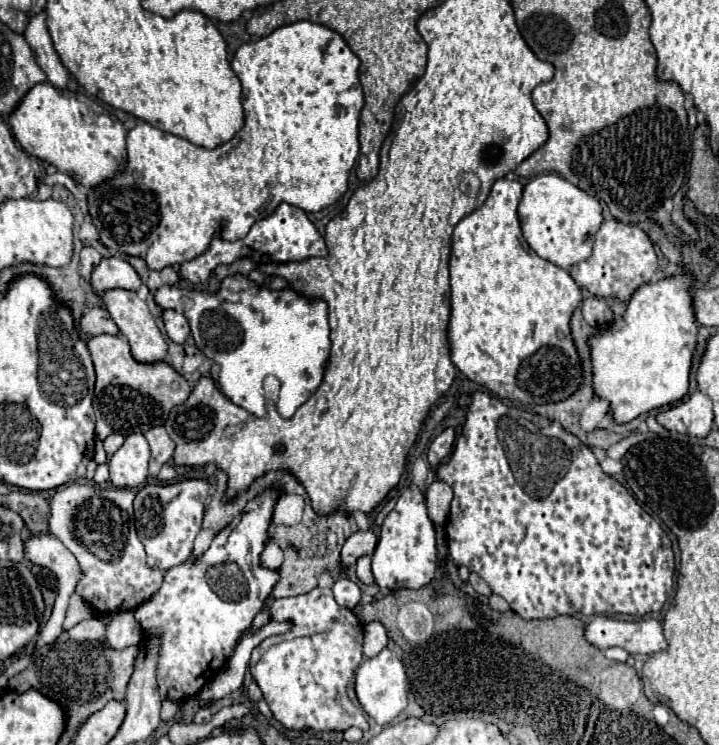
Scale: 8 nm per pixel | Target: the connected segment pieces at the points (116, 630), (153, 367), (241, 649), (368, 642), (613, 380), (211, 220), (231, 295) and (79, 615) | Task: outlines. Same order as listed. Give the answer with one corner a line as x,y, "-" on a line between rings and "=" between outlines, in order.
132,612
116,614
108,624
108,644
116,650
136,646
142,640
142,628
136,624
=
94,336
88,340
88,350
96,368
96,392
94,392
94,412
96,412
96,436
104,440
110,434
130,436
132,432
148,432
158,424
166,422
168,412
182,404
188,394
188,382
166,362
142,364
132,356
130,344
124,336
=
268,622
264,628
248,634
234,650
232,658
228,660
228,668
222,670
218,676
214,676
210,680
210,684
198,694
198,704
204,706
204,704
210,704
210,702
216,702
236,690
242,690
244,688
244,674
246,674
246,668
248,668
248,662
250,662
250,654
252,650
268,636
274,636
274,634
284,634
288,632
286,626
282,622
=
370,622
364,626
364,656
372,658
388,646
386,628
380,622
=
690,276
642,284
632,294
622,318
590,336
592,390
596,398
608,400
616,424
626,424
654,408
670,406
688,392
698,332
690,286
=
294,22
282,28
276,28
272,34
256,40
256,42
248,42
244,46
238,48
238,52
234,54
232,60
232,70
234,74
240,78
242,82
242,104
244,104
244,126
234,134
232,140
208,150
208,148
200,148
190,144
184,138
178,138
174,134
166,134
154,126
150,126
148,122
138,122
126,136
126,148
128,148
128,162
124,166
124,170
114,176
110,180
110,186
106,186
106,182
94,186
88,190
88,216
92,220
92,224
98,228
100,234
100,242
114,254
118,256
138,256
144,258
150,270
162,270
166,266
172,264
182,264
186,260
192,260
194,256
202,254
214,232
218,230
220,222
226,224
226,230
232,232
232,240
236,238
244,238
248,234
248,230
252,228
252,224
256,220
260,220
264,214
270,214
280,202
288,202
292,206
298,206
306,212
318,212
322,208
328,208
330,204
334,204
348,188
348,176
350,170
358,158
358,114
364,106
364,96
362,96
362,86
358,82
358,64
360,60
356,58
356,54
346,46
344,38
340,34
336,34
334,30
322,26
322,24
314,24
314,22
=
232,276
220,284
220,290
214,298
198,298
194,290
180,290
176,286
162,286
154,292
154,302
160,308
172,308
178,312
188,310
188,322
192,330
200,330
194,334
196,346
204,350
204,354
220,366
218,386
224,396
228,396
236,406
248,410
258,418
266,418
266,400
262,382
266,376
276,376
280,380
280,398
278,398
278,414
282,418
292,418
300,404
304,404
320,386
324,368
330,352
330,326
328,326
328,310
322,300
306,300
292,292
290,288
270,292
264,288
256,288
246,276
=
72,594
70,604
68,604
68,612
66,612
66,620
64,620
64,630
70,630
72,626
76,626
78,622
82,622
86,618
92,618
88,604
78,594

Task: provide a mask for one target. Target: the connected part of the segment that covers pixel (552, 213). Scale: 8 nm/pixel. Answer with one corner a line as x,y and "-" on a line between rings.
540,174
524,186
518,204
518,220
524,240
540,258
570,270
592,254
594,234
602,224
602,206
596,198
588,196
568,180
556,174

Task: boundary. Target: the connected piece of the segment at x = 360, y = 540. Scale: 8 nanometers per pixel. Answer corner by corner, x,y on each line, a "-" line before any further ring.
372,530
352,534
346,540
346,544
342,546
342,564
344,566
354,566
360,556
372,554
376,544
378,544
378,538
376,538
376,534

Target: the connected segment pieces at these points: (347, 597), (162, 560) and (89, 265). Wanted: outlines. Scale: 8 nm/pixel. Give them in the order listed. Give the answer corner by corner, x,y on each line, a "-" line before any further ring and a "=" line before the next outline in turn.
346,576
336,578
332,590
334,590
336,602
340,606
344,606
344,608
350,608
352,610
360,602
360,588
354,582
350,582
=
184,480
184,482
174,482
174,484
146,484
136,494
136,500
134,500
136,532
138,532
140,542
146,548
148,566
160,568
162,572
166,572
172,566
178,566
184,560
188,560
188,556
192,552
194,538
200,532
200,524
202,524
202,516
204,516
204,500
208,496
208,488
210,488
210,484
204,480
=
90,246
82,248
82,252
80,252
80,262
82,262
80,274
86,282
90,282
90,274
96,268
96,264
100,264
100,260
102,260
102,256
94,248
90,248

